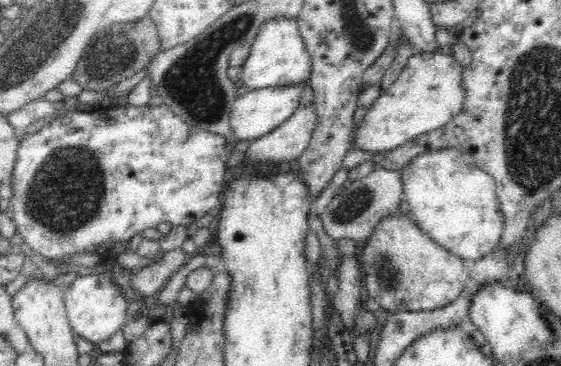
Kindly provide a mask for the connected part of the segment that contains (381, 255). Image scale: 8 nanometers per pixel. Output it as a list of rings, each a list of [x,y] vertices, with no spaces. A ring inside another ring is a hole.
[[[401,213],[389,215],[373,227],[371,235],[358,244],[357,259],[365,291],[364,297],[375,306],[392,313],[431,311],[445,307],[461,295],[471,272],[467,261],[435,243],[409,217]]]

